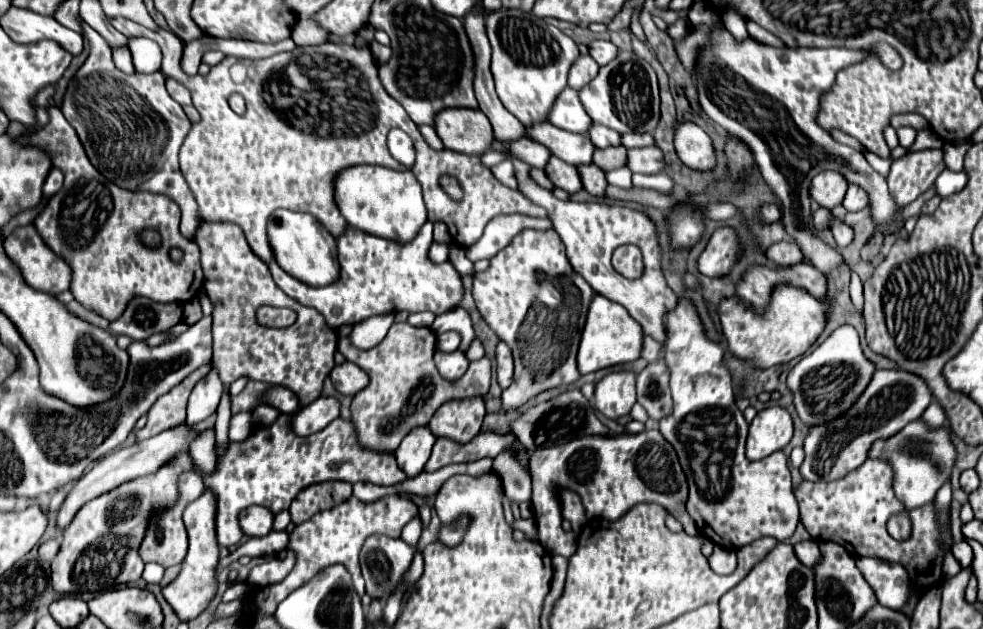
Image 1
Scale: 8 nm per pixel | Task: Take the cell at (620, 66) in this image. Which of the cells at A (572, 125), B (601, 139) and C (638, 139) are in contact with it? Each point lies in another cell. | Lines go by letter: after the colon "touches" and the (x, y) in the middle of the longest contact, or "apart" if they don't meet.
A: touches (584, 108)
B: touches (607, 126)
C: touches (636, 132)

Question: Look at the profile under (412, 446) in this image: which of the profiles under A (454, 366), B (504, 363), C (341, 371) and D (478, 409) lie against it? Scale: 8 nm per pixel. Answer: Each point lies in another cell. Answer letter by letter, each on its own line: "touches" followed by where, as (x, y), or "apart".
A: apart
B: apart
C: apart
D: touches (431, 431)

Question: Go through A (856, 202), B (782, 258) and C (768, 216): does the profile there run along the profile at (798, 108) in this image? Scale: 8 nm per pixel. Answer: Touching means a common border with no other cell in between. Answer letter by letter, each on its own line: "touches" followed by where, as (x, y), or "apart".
A: touches (863, 190)
B: touches (801, 250)
C: touches (781, 210)

